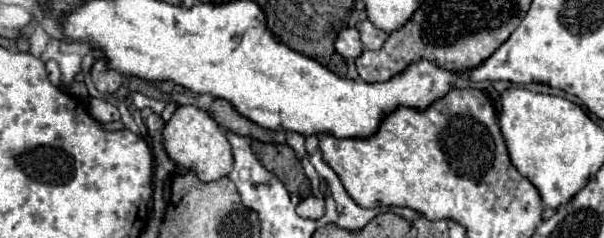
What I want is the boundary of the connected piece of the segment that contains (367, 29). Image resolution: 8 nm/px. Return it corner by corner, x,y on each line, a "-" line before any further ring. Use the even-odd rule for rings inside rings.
362,21
358,25
358,31
360,31
360,37
362,37
362,43
366,49
380,49
386,41
386,33
378,27
374,27
370,21

